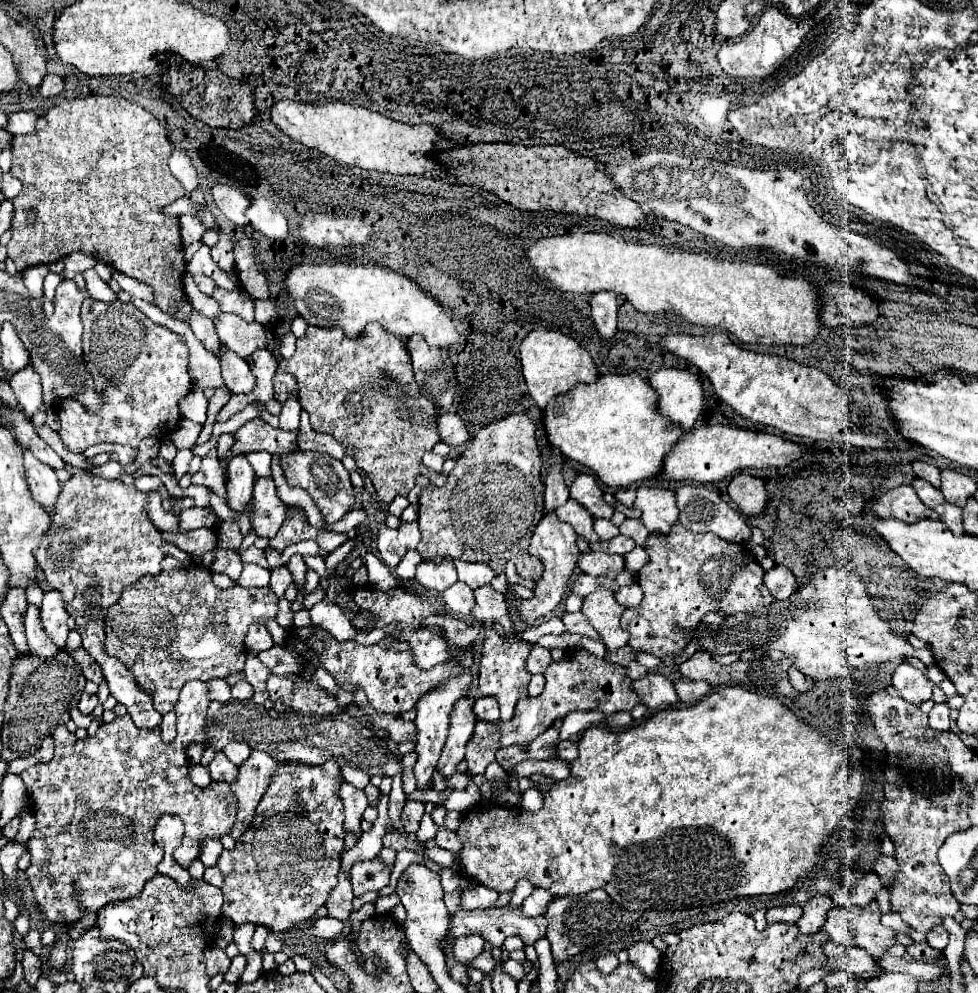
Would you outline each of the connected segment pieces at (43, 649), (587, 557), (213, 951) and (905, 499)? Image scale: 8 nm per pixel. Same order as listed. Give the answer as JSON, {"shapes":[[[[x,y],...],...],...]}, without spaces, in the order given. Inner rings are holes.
{"shapes":[[[[28,605],[28,611],[26,611],[26,637],[28,637],[28,645],[30,645],[30,651],[32,655],[38,655],[38,657],[52,657],[52,655],[58,655],[58,647],[48,639],[44,627],[42,627],[42,621],[40,621],[40,611],[38,607],[34,605]]],[[[584,553],[578,559],[578,567],[588,575],[608,575],[616,579],[624,571],[624,555],[608,555],[608,553]]],[[[214,945],[204,951],[204,957],[206,957],[206,973],[210,977],[214,977],[218,973],[226,973],[230,963],[232,963],[232,959],[228,959],[228,955]]],[[[900,485],[880,493],[874,499],[874,511],[878,517],[898,517],[902,521],[918,519],[936,519],[934,511],[928,509],[910,485]]]]}

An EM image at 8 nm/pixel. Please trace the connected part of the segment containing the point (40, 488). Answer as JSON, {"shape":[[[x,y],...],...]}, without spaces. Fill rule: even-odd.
{"shape":[[[24,449],[24,469],[26,469],[26,481],[28,481],[34,501],[38,501],[48,513],[52,513],[58,501],[58,493],[60,493],[60,483],[56,479],[54,469],[50,465],[40,463],[26,449]]]}

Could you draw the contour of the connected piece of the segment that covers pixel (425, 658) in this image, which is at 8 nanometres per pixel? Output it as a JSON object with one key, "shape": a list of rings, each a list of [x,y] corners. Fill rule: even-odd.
{"shape":[[[408,627],[402,631],[396,631],[396,639],[406,641],[414,653],[414,665],[418,669],[432,669],[446,659],[450,659],[448,645],[446,645],[446,633],[442,627]]]}

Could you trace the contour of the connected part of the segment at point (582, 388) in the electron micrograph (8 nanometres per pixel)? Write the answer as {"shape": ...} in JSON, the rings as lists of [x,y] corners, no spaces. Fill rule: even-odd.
{"shape":[[[636,373],[630,375],[600,375],[594,383],[578,385],[566,395],[554,397],[544,413],[544,431],[552,447],[556,447],[562,455],[570,457],[572,461],[578,461],[592,469],[604,485],[610,487],[630,487],[636,481],[652,479],[662,471],[662,463],[666,457],[666,451],[676,443],[676,439],[684,433],[680,427],[668,429],[668,419],[658,415],[656,411],[656,391],[650,387],[646,379],[642,379]]]}

